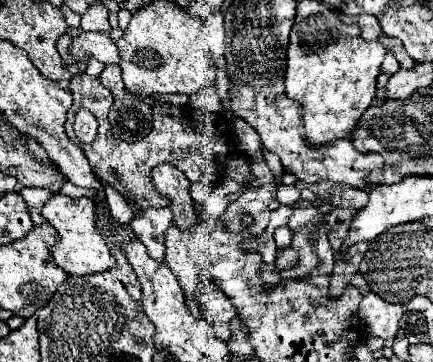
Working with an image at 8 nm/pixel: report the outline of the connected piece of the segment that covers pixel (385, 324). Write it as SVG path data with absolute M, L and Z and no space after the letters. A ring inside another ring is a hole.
M367 292L359 304L359 318L363 326L371 334L385 340L393 338L399 332L399 318L403 312L405 308L401 304L391 304L375 292Z

